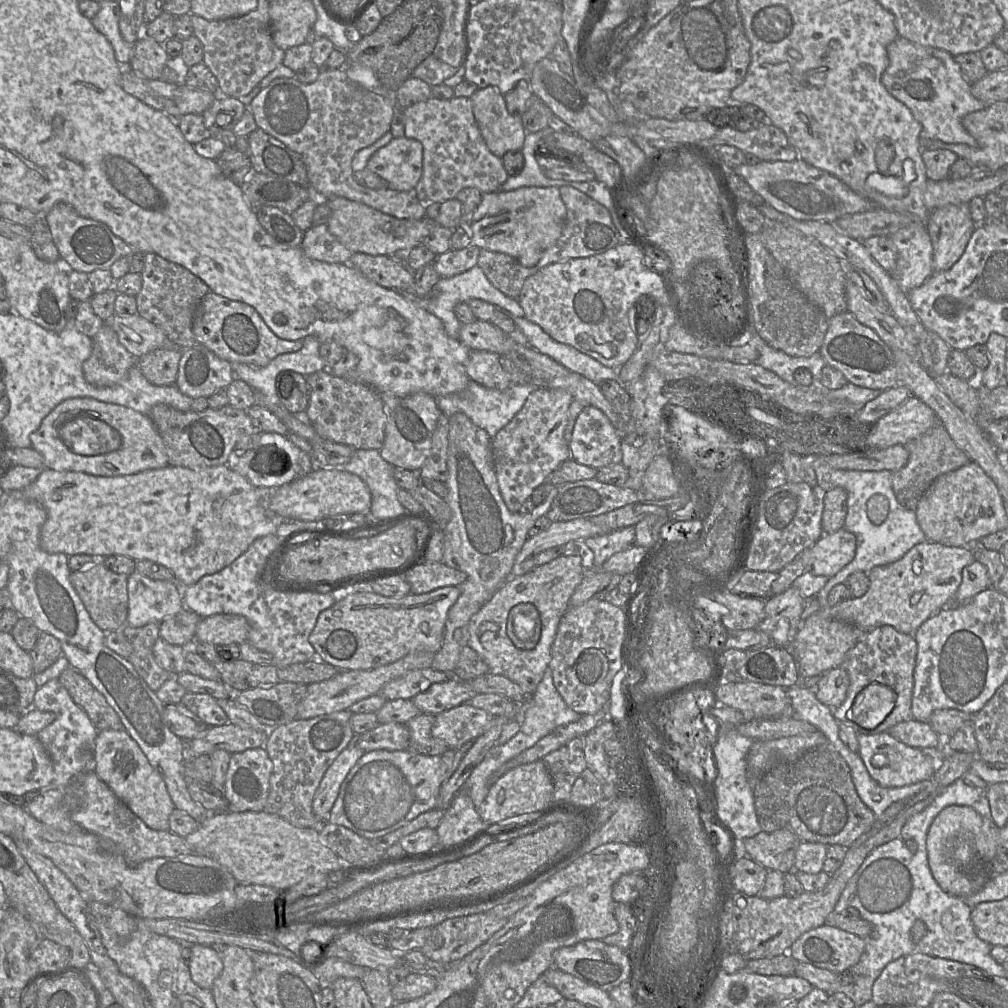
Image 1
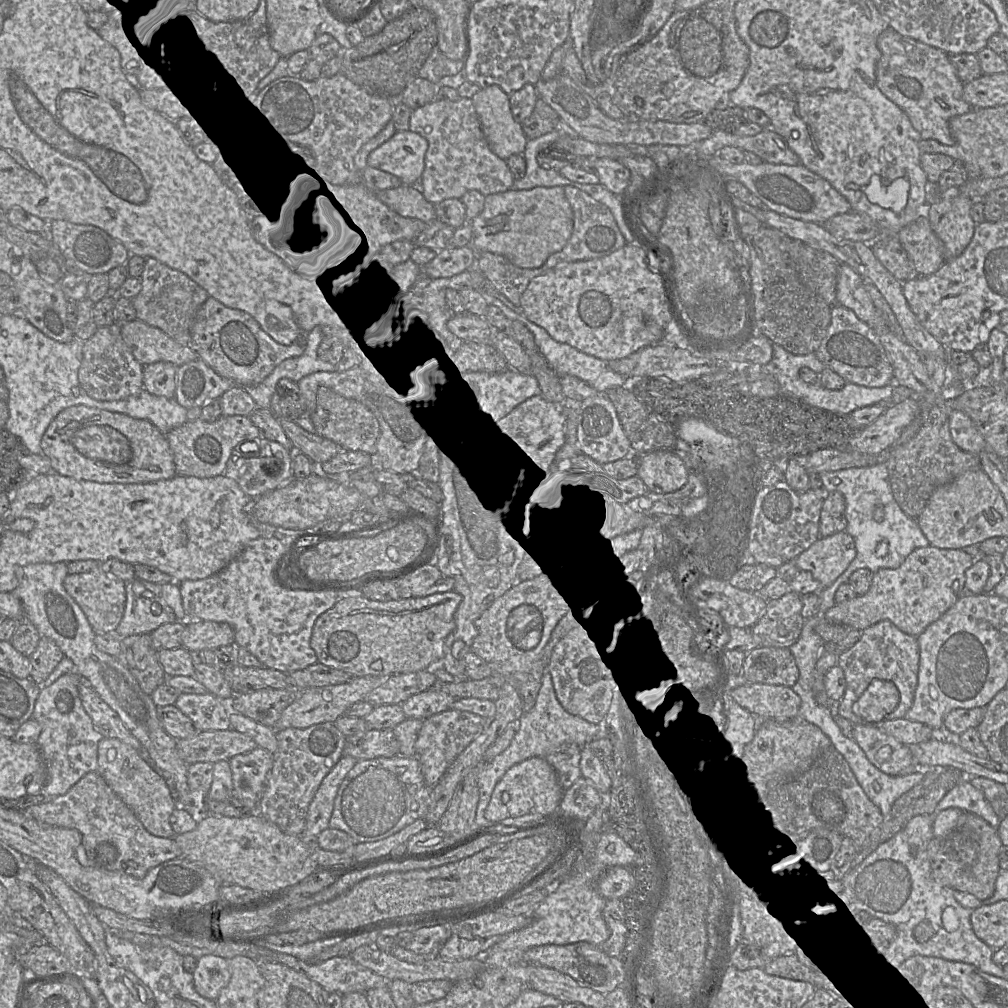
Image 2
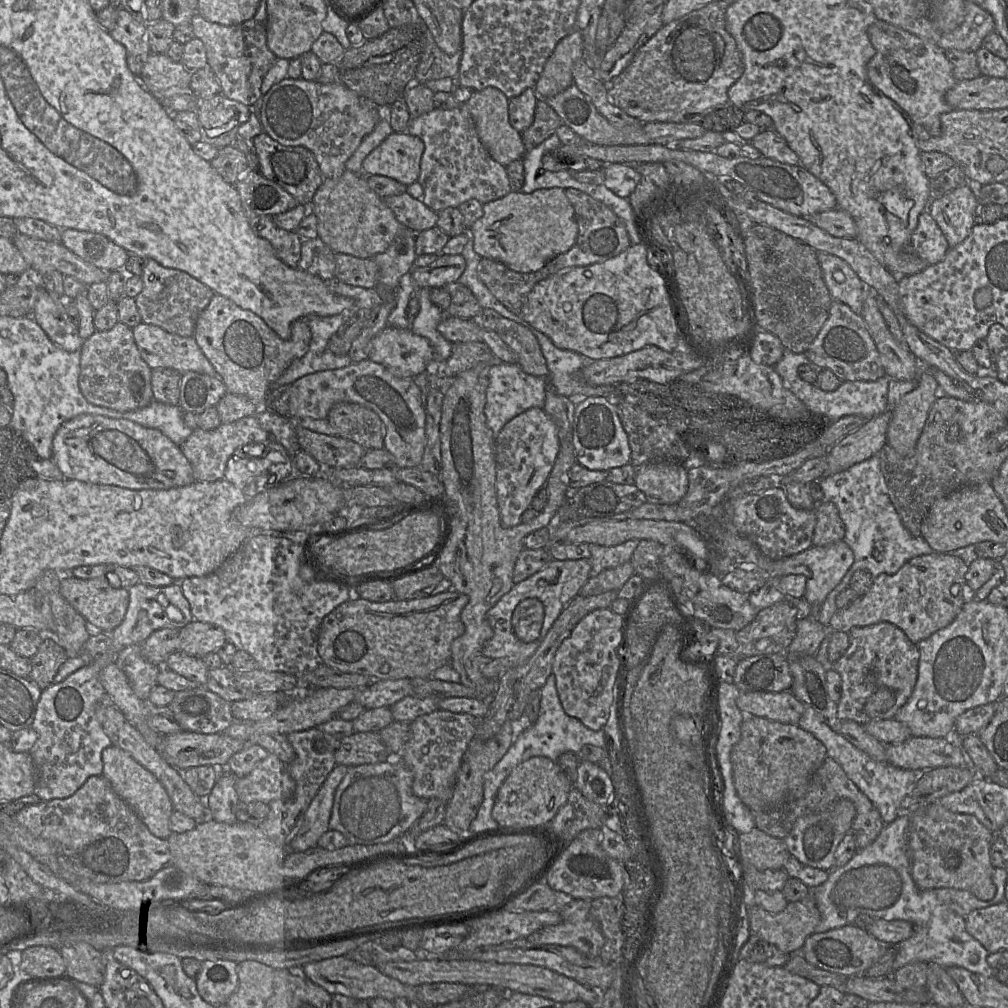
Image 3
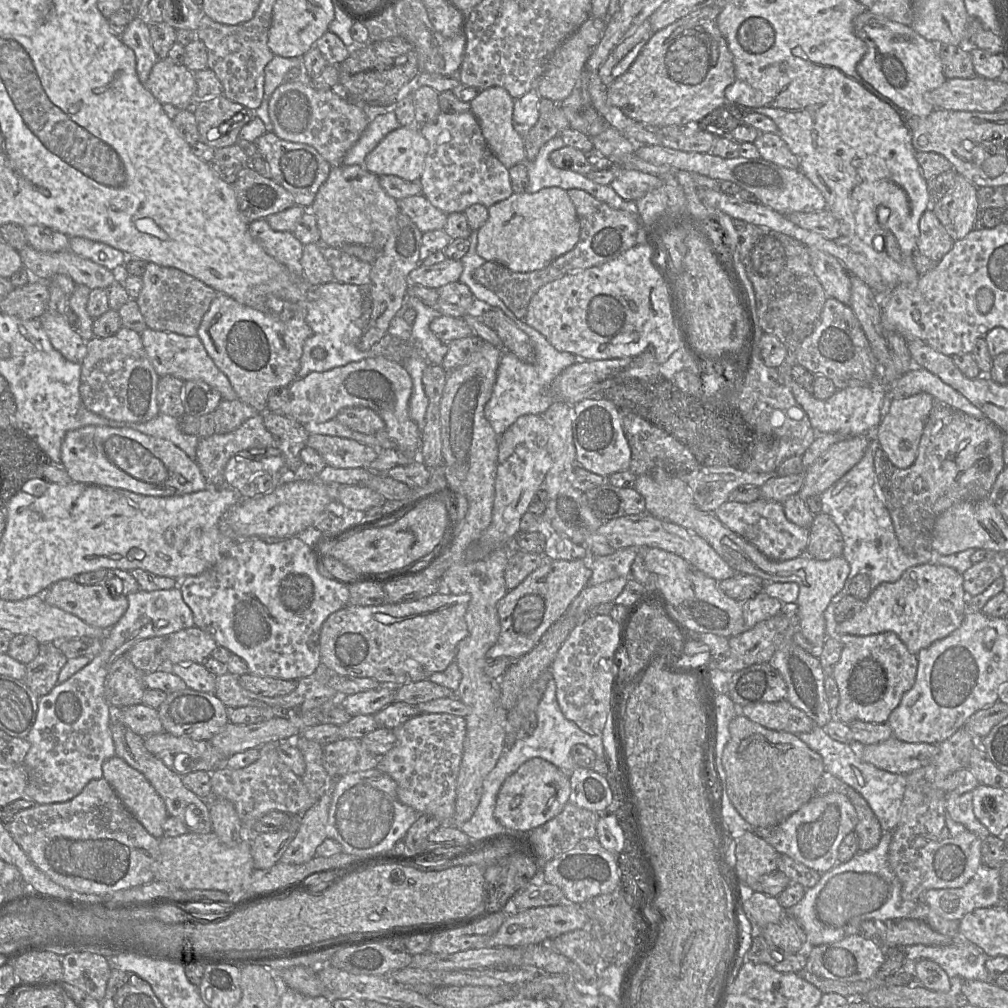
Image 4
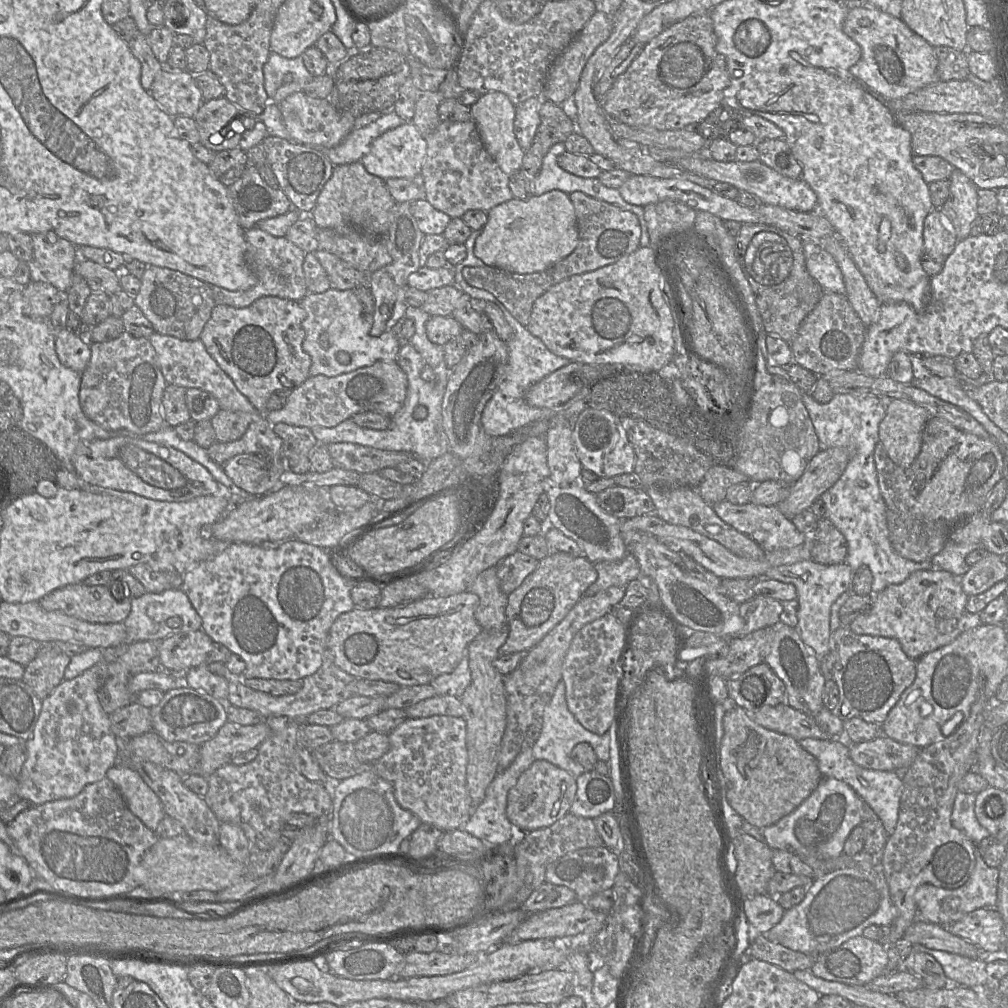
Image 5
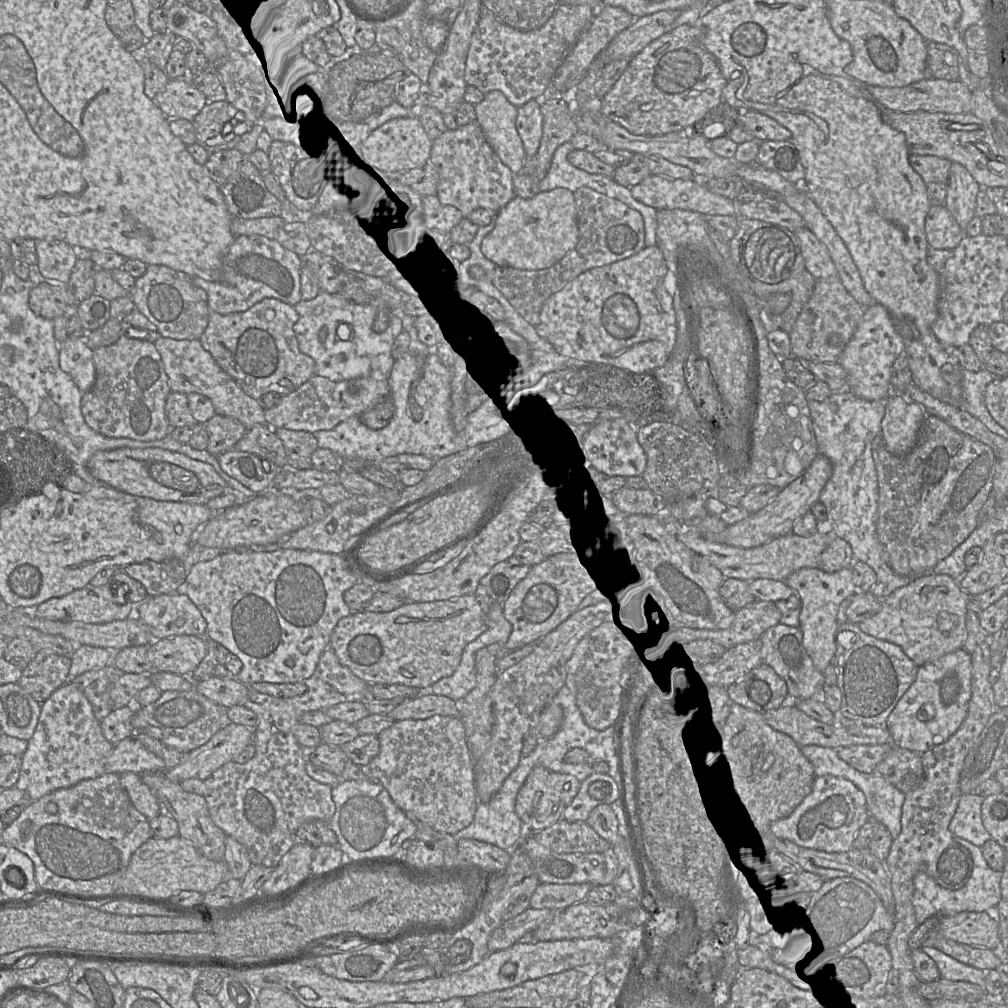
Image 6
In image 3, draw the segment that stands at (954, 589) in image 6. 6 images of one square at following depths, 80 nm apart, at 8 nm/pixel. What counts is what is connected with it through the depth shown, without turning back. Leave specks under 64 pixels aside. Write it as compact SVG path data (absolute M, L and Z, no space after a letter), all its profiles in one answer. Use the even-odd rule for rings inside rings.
M932 552L906 562L893 574L880 574L870 590L845 609L837 609L828 625L831 631L849 632L856 627L866 627L888 622L898 627L914 644L927 639L933 633L950 625L963 605L963 586L968 571L964 561L948 553ZM952 586L959 586L957 596L952 596Z

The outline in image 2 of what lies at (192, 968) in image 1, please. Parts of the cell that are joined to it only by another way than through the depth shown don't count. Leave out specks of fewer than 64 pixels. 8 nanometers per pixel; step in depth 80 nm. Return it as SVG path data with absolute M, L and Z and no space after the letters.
M215 955L200 957L192 975L194 988L198 994L212 1001L216 1001L231 978L227 960Z

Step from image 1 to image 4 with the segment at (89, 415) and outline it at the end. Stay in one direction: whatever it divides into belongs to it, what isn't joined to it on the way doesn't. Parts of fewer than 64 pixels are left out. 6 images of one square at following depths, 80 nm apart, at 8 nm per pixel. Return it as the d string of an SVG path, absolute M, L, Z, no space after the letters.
M89 425L76 430L72 430L67 432L65 435L62 445L61 445L61 465L65 468L67 473L69 474L72 482L81 482L93 485L104 485L115 488L120 488L124 490L128 490L137 494L142 494L146 496L155 496L155 497L173 497L173 496L181 496L189 493L198 492L206 489L207 487L222 487L222 486L209 486L203 477L199 466L196 461L190 459L187 454L173 444L171 441L154 437L151 435L144 434L140 431L134 430L128 427L108 427L108 426L96 426Z

